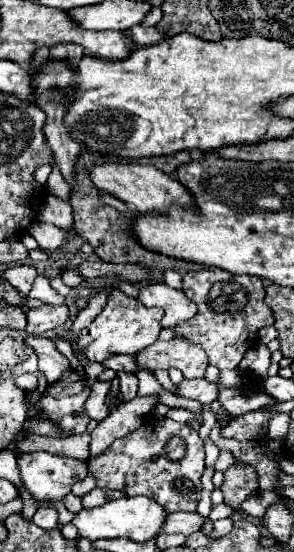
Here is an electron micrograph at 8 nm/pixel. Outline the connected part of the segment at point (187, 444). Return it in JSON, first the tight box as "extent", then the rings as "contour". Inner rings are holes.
{"extent":[88,417,204,513],"contour":[[[148,417],[136,431],[128,433],[122,439],[116,439],[114,445],[110,445],[102,455],[88,461],[88,471],[94,475],[96,485],[102,489],[118,489],[126,497],[144,495],[148,499],[156,499],[156,503],[160,503],[166,513],[194,513],[200,501],[200,477],[204,473],[204,443],[198,437],[198,431],[194,431],[190,425],[176,423],[168,417]]]}

